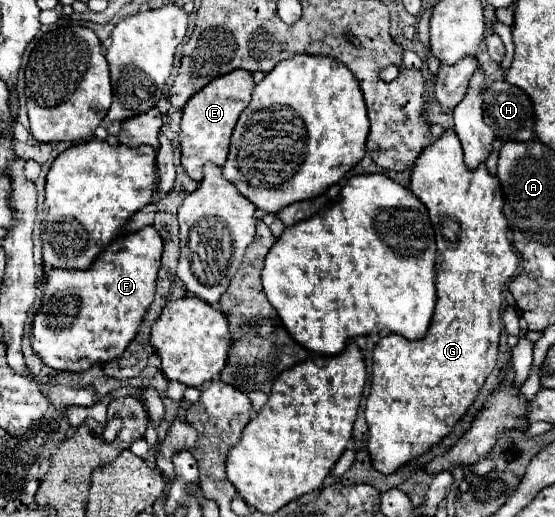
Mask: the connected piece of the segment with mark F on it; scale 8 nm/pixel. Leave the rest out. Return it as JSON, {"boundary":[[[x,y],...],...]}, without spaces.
{"boundary":[[[145,226],[137,232],[123,234],[115,238],[105,252],[91,264],[87,270],[65,270],[51,268],[45,280],[45,294],[41,300],[41,308],[33,320],[31,346],[35,354],[53,370],[71,370],[81,372],[93,364],[105,364],[113,358],[119,358],[125,348],[135,338],[141,320],[153,302],[155,296],[155,280],[161,266],[163,254],[163,238],[153,226]]]}

